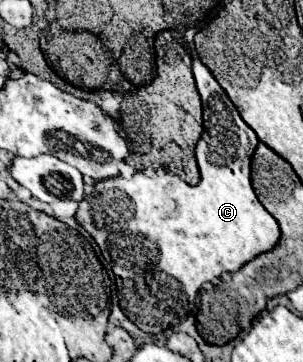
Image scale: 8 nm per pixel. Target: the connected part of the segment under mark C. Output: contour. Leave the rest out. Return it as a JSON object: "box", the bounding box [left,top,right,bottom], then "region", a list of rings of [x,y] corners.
{"box":[75,54,281,332],"region":[[[193,54],[193,76],[197,80],[197,90],[203,102],[203,136],[197,142],[197,164],[201,170],[201,182],[189,186],[179,176],[165,172],[155,176],[145,176],[135,172],[131,180],[121,176],[95,182],[93,192],[79,202],[75,220],[95,238],[99,248],[107,250],[113,260],[113,274],[117,282],[117,298],[127,314],[127,318],[143,332],[161,332],[157,322],[165,326],[177,326],[195,308],[195,298],[199,288],[219,278],[223,272],[237,272],[255,256],[273,250],[281,236],[277,220],[261,208],[253,186],[251,186],[251,156],[257,150],[257,134],[243,122],[235,104],[229,100],[225,90],[213,78],[209,68]]]}

